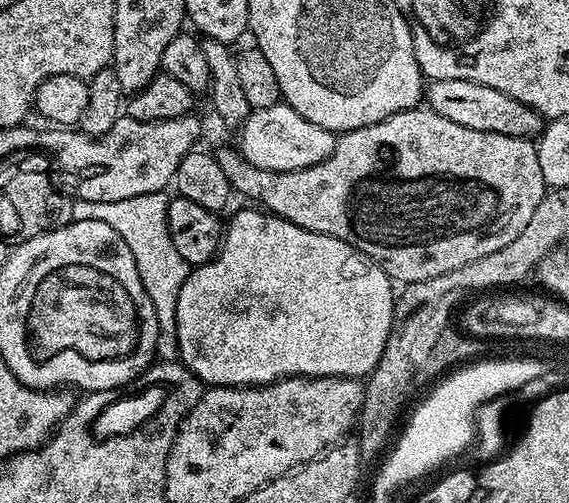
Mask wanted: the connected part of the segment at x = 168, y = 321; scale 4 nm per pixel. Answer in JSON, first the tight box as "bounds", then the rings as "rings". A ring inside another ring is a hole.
{"bounds":[72,192,191,359],"rings":[[[165,192],[149,193],[148,195],[136,195],[132,199],[120,199],[116,203],[92,203],[81,199],[74,201],[72,207],[72,215],[76,221],[87,221],[88,219],[96,219],[100,223],[108,223],[108,227],[112,227],[112,231],[116,231],[120,235],[120,239],[124,239],[124,243],[128,243],[128,251],[132,251],[132,259],[136,259],[136,271],[140,271],[140,283],[144,283],[144,291],[148,291],[148,299],[152,299],[152,307],[156,311],[156,319],[158,320],[158,352],[157,356],[162,359],[174,359],[178,357],[178,340],[176,339],[176,299],[180,295],[180,287],[184,283],[184,279],[190,274],[191,266],[187,265],[184,259],[180,259],[180,251],[176,251],[176,247],[172,247],[172,237],[168,235],[168,223],[166,222],[166,202],[168,200]]]}

